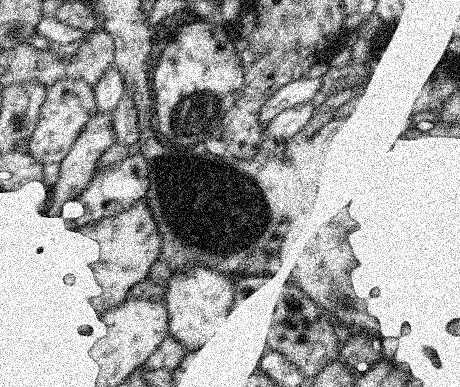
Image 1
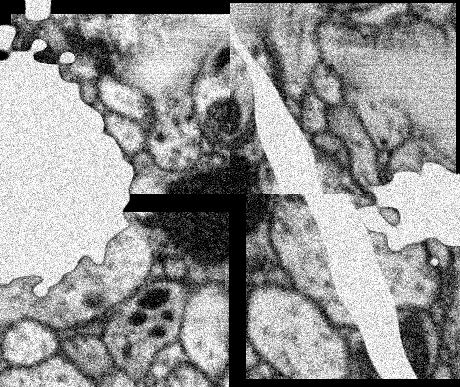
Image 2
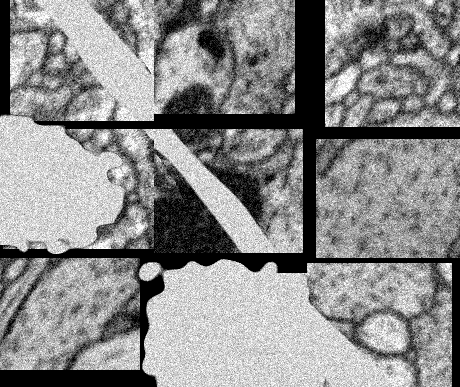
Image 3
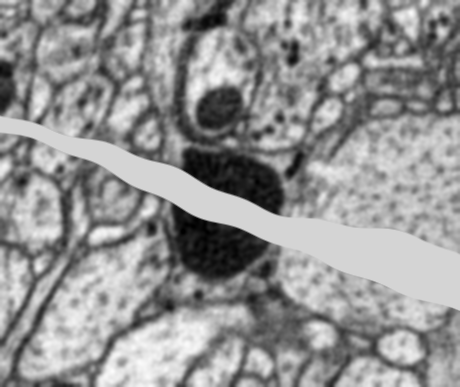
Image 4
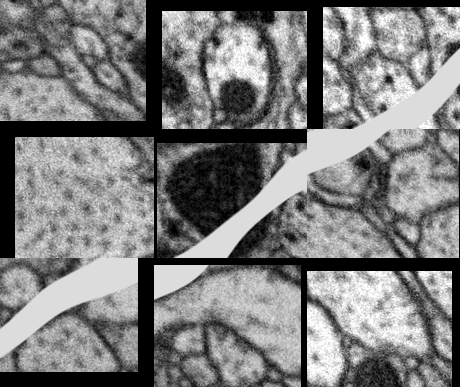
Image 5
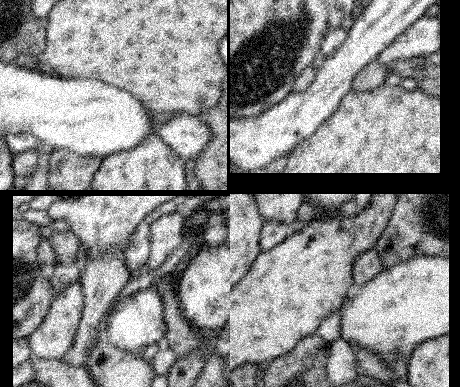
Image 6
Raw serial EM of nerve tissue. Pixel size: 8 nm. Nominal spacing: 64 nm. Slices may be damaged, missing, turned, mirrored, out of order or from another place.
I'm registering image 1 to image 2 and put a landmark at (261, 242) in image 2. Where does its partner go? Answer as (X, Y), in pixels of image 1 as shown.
(170, 256)

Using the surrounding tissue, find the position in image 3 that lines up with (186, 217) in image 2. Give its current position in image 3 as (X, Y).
(211, 229)

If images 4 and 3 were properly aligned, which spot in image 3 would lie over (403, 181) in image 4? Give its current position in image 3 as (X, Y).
(389, 209)

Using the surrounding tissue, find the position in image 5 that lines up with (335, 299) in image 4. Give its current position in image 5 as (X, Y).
(113, 248)

